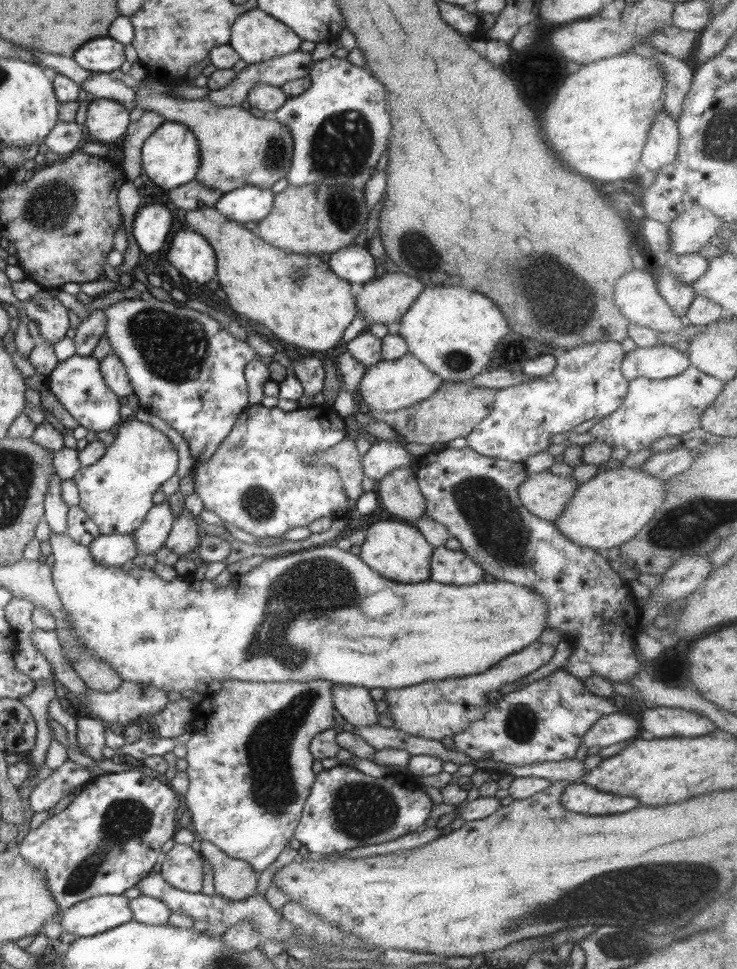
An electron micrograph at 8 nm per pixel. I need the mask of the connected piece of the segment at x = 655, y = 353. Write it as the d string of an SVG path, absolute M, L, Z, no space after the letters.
M674 346L637 347L625 354L622 373L628 380L635 378L664 380L682 374L690 365L688 354L678 351Z

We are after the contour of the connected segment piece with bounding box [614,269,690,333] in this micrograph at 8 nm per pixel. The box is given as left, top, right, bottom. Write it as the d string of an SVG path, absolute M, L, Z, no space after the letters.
M634 270L634 272L626 274L624 278L620 278L616 284L614 300L630 322L658 332L682 332L687 325L690 325L682 317L676 316L670 305L660 296L654 276L647 270Z

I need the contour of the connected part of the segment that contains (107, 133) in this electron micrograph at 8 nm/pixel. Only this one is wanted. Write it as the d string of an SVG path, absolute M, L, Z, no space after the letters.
M96 99L90 101L85 130L90 140L113 145L127 133L134 114L115 100Z

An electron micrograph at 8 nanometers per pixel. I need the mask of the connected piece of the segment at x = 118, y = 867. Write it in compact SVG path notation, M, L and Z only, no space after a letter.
M137 769L126 770L118 773L106 773L103 776L94 777L83 784L82 791L76 795L68 807L58 814L54 814L52 817L46 819L38 828L30 829L25 835L22 836L20 844L18 845L20 855L30 862L33 866L36 866L44 875L46 875L46 885L48 885L48 891L50 895L57 900L60 910L72 908L72 905L92 898L93 896L100 895L121 895L132 888L144 878L144 876L153 873L154 865L162 858L162 846L168 842L168 840L174 839L176 831L176 810L180 806L180 799L170 784L164 784L159 779L151 778L145 775Z

